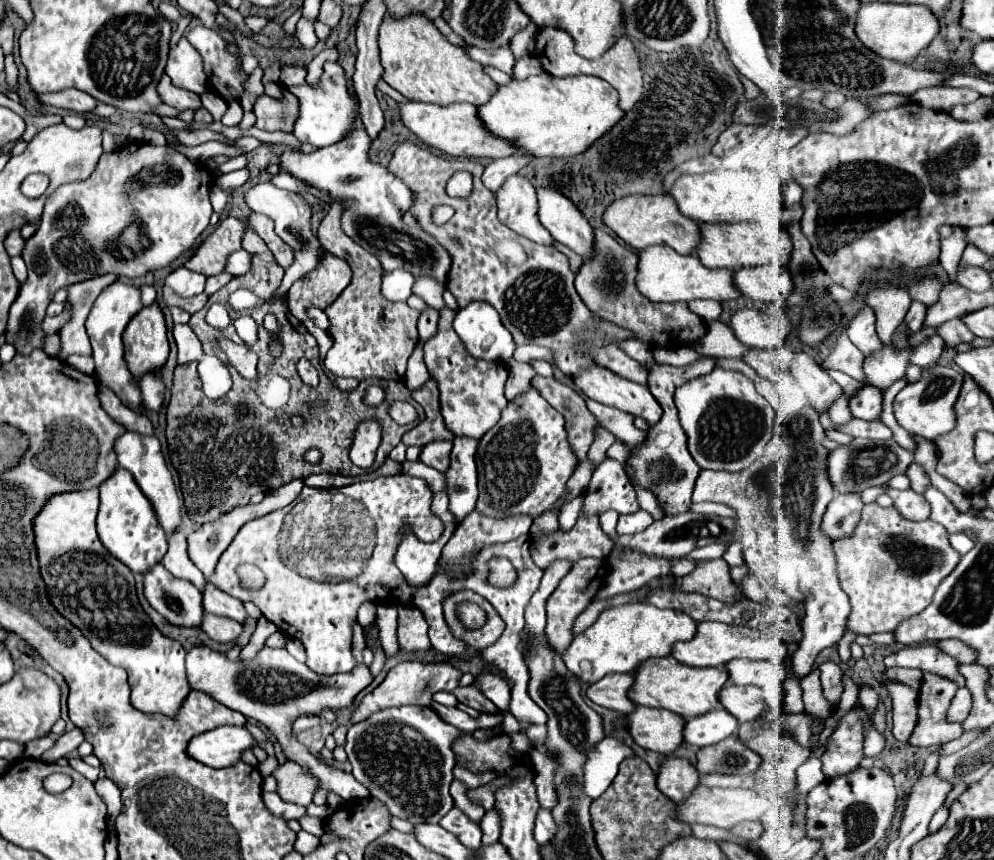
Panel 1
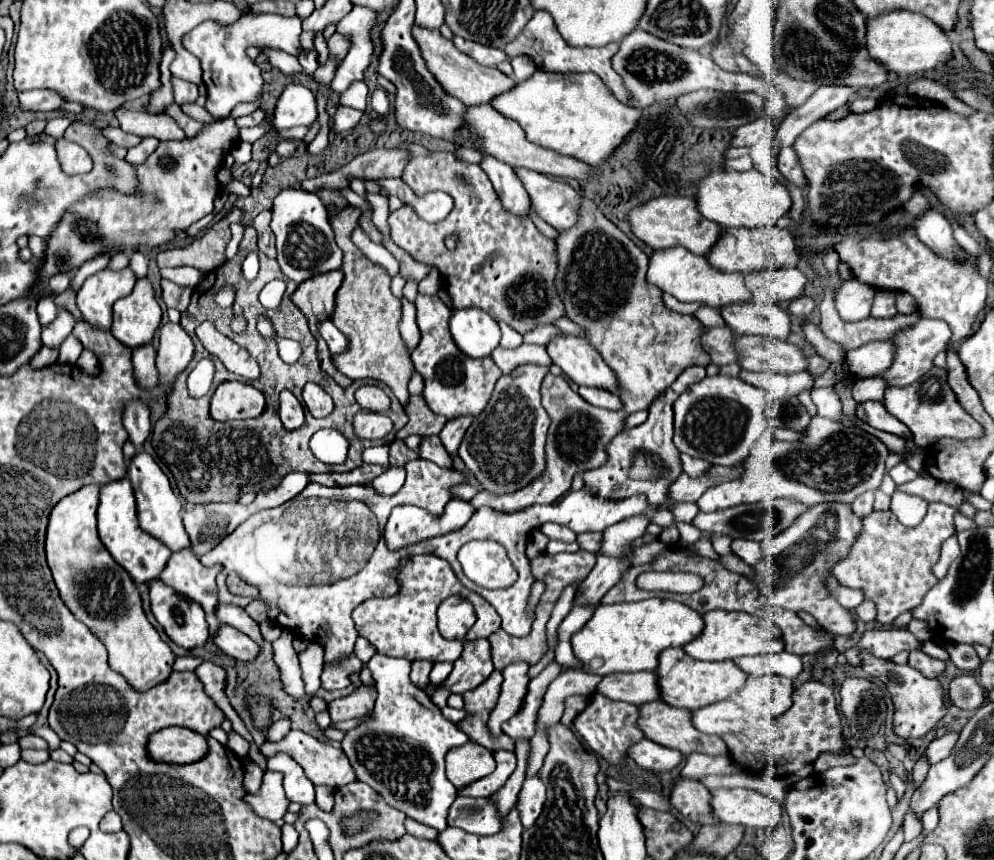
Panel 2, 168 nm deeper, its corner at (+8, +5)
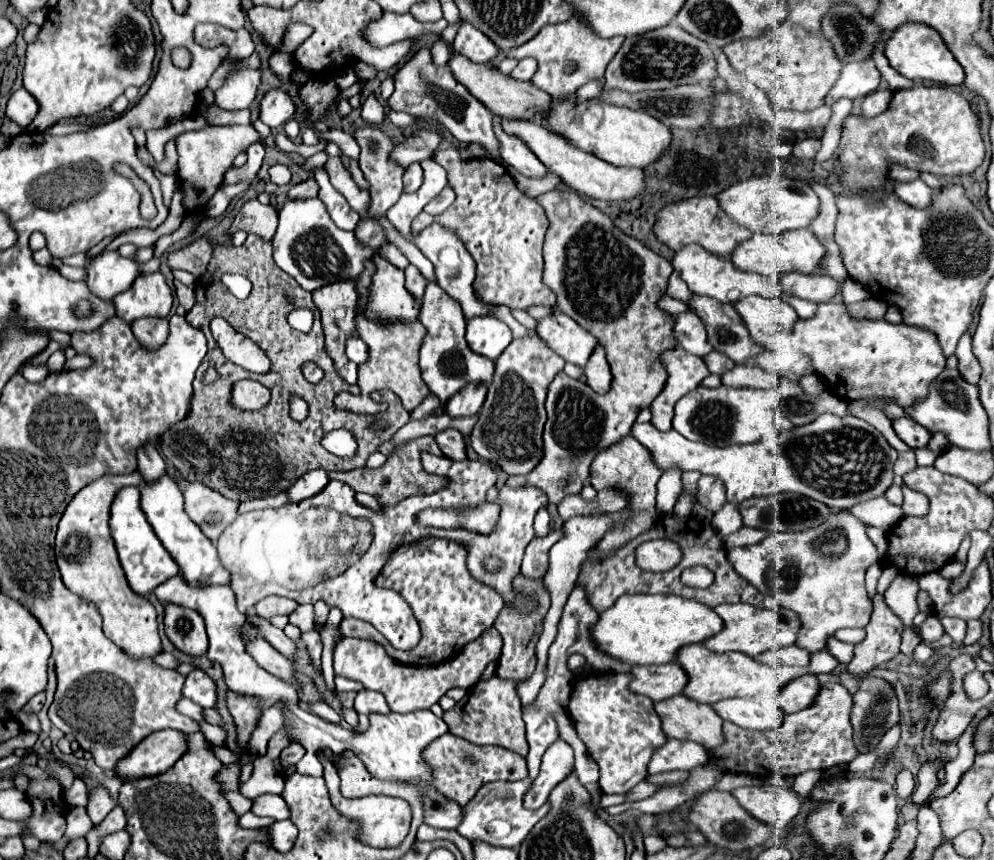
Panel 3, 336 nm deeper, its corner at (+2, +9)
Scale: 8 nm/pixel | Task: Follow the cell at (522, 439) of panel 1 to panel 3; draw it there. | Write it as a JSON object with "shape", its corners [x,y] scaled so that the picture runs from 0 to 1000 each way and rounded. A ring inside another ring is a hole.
{"shape":[[[522,393],[510,402],[510,409],[498,419],[498,442],[472,507],[472,516],[482,533],[498,537],[512,553],[530,551],[542,540],[546,530],[546,493],[550,488],[548,460],[552,444],[566,430],[566,423],[568,419],[542,393]]]}

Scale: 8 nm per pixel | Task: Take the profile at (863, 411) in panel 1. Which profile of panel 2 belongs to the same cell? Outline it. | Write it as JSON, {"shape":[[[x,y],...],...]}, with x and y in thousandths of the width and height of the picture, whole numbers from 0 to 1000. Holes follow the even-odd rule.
{"shape":[[[870,467],[870,470],[864,470],[862,472],[862,486],[868,488],[870,493],[882,498],[882,500],[888,500],[888,502],[906,507],[908,512],[914,512],[916,509],[914,498],[910,493],[906,493],[902,486],[898,486],[890,477],[890,472],[886,467]]]}

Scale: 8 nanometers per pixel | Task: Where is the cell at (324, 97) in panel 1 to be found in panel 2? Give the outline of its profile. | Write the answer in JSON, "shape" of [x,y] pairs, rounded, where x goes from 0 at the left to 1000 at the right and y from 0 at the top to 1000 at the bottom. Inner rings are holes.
{"shape":[[[291,98],[277,121],[275,149],[287,151],[295,147],[313,147],[317,140],[319,121],[315,109],[303,98]]]}

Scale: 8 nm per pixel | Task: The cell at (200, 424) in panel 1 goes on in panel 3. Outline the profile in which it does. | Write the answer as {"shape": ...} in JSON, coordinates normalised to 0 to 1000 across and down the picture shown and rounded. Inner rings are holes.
{"shape":[[[251,272],[248,281],[240,288],[218,286],[208,316],[196,328],[196,344],[198,344],[198,351],[188,363],[186,370],[192,379],[206,386],[210,398],[210,409],[194,442],[194,463],[192,463],[188,484],[180,493],[172,495],[160,512],[162,528],[182,549],[186,558],[208,563],[210,567],[238,584],[281,574],[289,570],[309,547],[325,544],[327,549],[333,549],[333,547],[365,544],[371,528],[377,526],[381,516],[393,512],[393,507],[405,493],[411,491],[411,479],[407,479],[401,463],[393,453],[379,453],[373,458],[377,467],[391,470],[391,474],[379,484],[381,488],[393,491],[393,495],[385,502],[373,500],[365,481],[347,479],[335,472],[335,463],[341,456],[361,456],[361,451],[349,447],[335,428],[335,419],[329,414],[325,402],[325,381],[321,372],[321,360],[317,358],[313,342],[305,340],[305,335],[301,335],[301,330],[297,330],[293,321],[277,312],[275,288],[271,281],[265,281],[261,274]],[[228,316],[244,319],[251,326],[255,326],[255,340],[251,342],[248,349],[238,349],[224,333],[222,321]],[[291,347],[297,347],[297,351],[289,351]],[[289,356],[307,356],[317,365],[317,377],[311,388],[299,386],[289,377],[289,370],[287,370],[291,363]],[[216,367],[226,370],[238,386],[251,391],[257,400],[261,400],[261,405],[267,407],[269,416],[273,419],[273,430],[267,437],[253,437],[255,442],[261,442],[273,453],[273,467],[265,477],[240,479],[230,472],[230,458],[232,458],[234,444],[251,437],[244,428],[230,421],[218,405],[210,386],[210,374]],[[309,421],[317,421],[327,433],[323,444],[313,447],[307,442],[303,428]],[[212,423],[218,426],[220,442],[212,449],[204,449],[202,437],[206,428]],[[295,456],[299,456],[311,470],[311,484],[305,491],[295,491],[291,486],[291,458]],[[337,484],[339,484],[339,491],[337,491]],[[395,491],[397,491],[397,502],[395,502]],[[341,495],[347,495],[355,505],[359,505],[361,526],[355,533],[345,535],[345,533],[333,530],[329,523],[325,523],[321,514],[329,500],[337,500]]]}

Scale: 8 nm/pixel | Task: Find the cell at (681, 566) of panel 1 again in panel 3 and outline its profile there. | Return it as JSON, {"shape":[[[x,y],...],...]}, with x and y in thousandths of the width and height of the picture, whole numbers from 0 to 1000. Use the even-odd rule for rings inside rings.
{"shape":[[[631,507],[625,514],[617,516],[615,521],[611,521],[611,523],[607,523],[607,526],[601,528],[601,533],[595,540],[593,560],[597,563],[599,570],[607,570],[611,565],[619,565],[619,567],[629,570],[635,577],[633,591],[639,595],[635,600],[635,605],[627,614],[619,614],[619,616],[611,619],[609,626],[607,626],[607,630],[601,633],[603,635],[601,642],[599,642],[599,649],[601,651],[611,649],[611,644],[619,644],[625,635],[633,633],[637,626],[641,626],[643,621],[647,621],[647,619],[651,619],[651,616],[655,616],[659,612],[659,607],[661,607],[661,595],[659,595],[659,565],[661,565],[663,553],[665,553],[665,547],[659,544],[659,540],[655,537],[651,521],[647,521],[637,507]]]}

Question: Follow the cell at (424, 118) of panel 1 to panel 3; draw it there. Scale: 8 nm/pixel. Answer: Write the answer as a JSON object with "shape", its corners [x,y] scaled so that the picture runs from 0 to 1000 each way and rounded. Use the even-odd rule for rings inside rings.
{"shape":[[[506,140],[506,153],[512,158],[522,158],[530,172],[550,193],[552,200],[560,202],[572,219],[587,228],[603,230],[603,233],[629,233],[629,230],[639,230],[647,221],[647,198],[643,195],[623,195],[617,191],[607,188],[605,184],[587,177],[578,170],[574,170],[568,160],[560,158],[558,153],[552,153],[538,140]]]}

